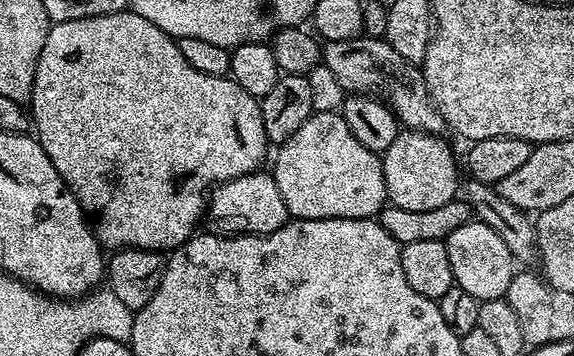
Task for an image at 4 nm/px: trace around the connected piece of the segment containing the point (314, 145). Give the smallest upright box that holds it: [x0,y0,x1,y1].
[270,112,388,220]

